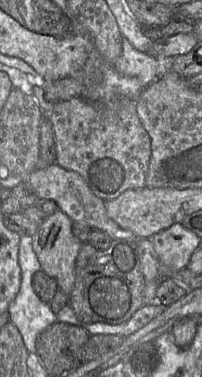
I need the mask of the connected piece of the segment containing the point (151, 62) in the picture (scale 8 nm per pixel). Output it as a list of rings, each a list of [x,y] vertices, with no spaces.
[[[123,37],[122,53],[114,67],[124,75],[136,77],[146,88],[153,82],[160,72],[160,61],[158,58],[136,50],[131,43]]]

